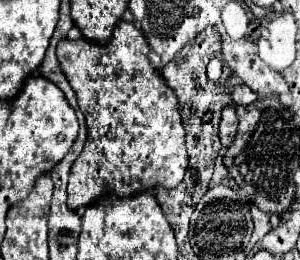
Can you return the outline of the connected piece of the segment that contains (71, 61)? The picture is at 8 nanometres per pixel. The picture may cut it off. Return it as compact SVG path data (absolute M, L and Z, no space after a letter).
M120 20L114 28L114 34L108 44L96 44L86 38L78 40L60 40L56 48L62 72L66 74L70 86L78 96L80 110L86 116L88 138L82 154L76 158L70 180L68 180L68 206L78 210L80 206L96 202L98 196L114 192L118 196L130 196L136 192L146 192L154 186L174 188L182 182L188 154L184 146L184 126L178 114L178 100L172 88L164 82L158 70L148 64L148 42L144 34L126 20Z

